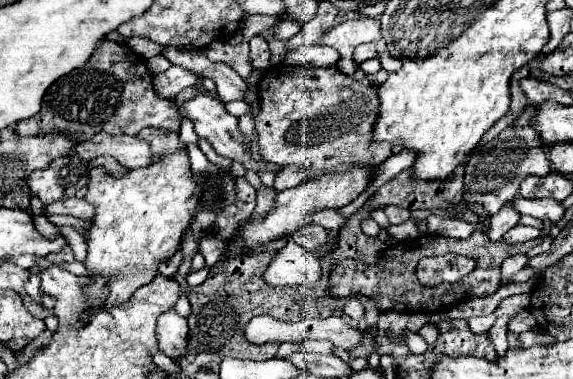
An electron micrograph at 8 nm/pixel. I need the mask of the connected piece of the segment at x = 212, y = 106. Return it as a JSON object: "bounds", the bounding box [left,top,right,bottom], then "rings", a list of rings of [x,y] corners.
{"bounds":[172,92,280,172],"rings":[[[200,92],[200,94],[196,94],[196,96],[188,98],[188,100],[172,98],[172,102],[174,102],[174,106],[176,106],[178,114],[180,114],[180,116],[184,116],[184,118],[188,118],[188,120],[194,124],[196,134],[198,134],[200,138],[206,138],[206,140],[212,144],[212,148],[214,148],[220,156],[226,156],[226,158],[236,160],[236,162],[242,162],[242,164],[244,164],[244,168],[254,170],[254,172],[258,172],[260,168],[270,168],[270,170],[274,170],[274,172],[278,172],[278,170],[280,170],[280,168],[278,168],[278,166],[274,166],[274,164],[268,164],[268,162],[254,162],[254,160],[252,160],[250,152],[246,152],[246,150],[244,150],[244,146],[242,146],[244,136],[242,136],[242,132],[238,130],[238,118],[230,116],[230,114],[226,112],[226,108],[224,108],[224,104],[222,104],[220,100],[216,100],[216,98],[212,98],[212,96],[208,96],[208,94],[202,94],[202,92]]]}

